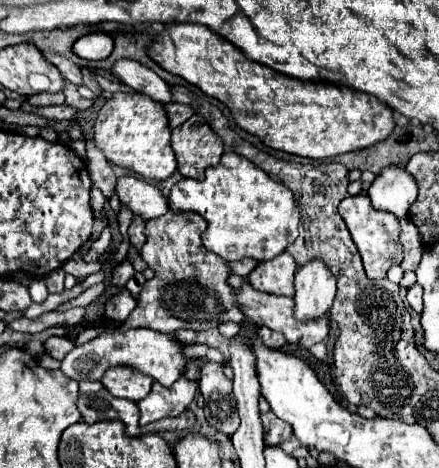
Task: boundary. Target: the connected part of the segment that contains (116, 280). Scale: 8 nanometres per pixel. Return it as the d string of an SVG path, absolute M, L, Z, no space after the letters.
M125 259L114 269L111 278L111 285L123 287L128 280L133 277L134 273L135 270L132 263L128 259Z

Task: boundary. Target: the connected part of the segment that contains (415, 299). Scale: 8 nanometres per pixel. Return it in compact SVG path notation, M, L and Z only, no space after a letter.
M413 284L411 288L409 288L409 292L407 292L407 302L409 302L409 306L415 310L415 312L423 312L423 288L419 286L419 284Z

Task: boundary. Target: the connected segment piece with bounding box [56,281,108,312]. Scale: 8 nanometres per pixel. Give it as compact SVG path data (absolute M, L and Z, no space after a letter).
M104 281L98 284L95 284L90 288L88 288L79 296L77 296L76 298L60 305L56 309L56 311L64 312L65 310L69 310L74 307L86 307L91 302L96 300L99 296L103 295L107 291L107 289L108 289L108 286Z

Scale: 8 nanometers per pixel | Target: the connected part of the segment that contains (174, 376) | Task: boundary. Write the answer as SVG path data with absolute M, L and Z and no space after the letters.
M133 328L127 332L109 330L83 346L75 346L67 354L67 358L63 358L61 370L77 382L79 380L101 380L101 376L105 374L107 368L121 366L121 364L141 370L143 374L151 376L155 382L159 382L163 386L171 386L175 380L179 380L183 376L187 358L183 354L183 346L175 334L163 334L163 332L155 332L149 328Z

